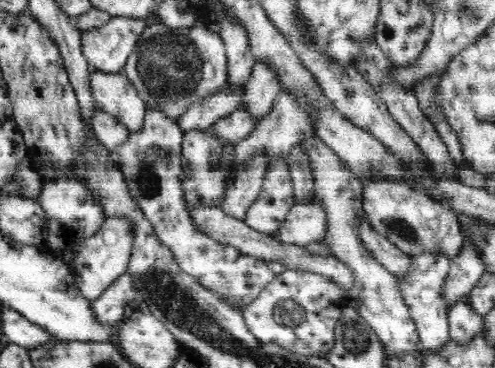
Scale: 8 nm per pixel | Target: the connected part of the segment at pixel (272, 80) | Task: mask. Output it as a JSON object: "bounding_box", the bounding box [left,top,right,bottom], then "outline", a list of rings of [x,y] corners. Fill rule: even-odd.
{"bounding_box":[243,61,282,124],"outline":[[[256,61],[253,74],[247,84],[243,107],[248,109],[255,124],[265,119],[271,112],[275,101],[281,96],[282,85],[272,67],[264,61]]]}

